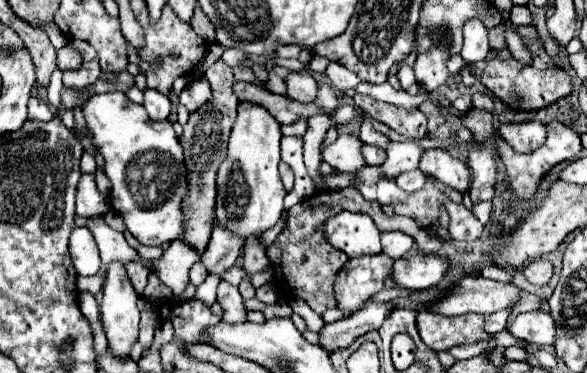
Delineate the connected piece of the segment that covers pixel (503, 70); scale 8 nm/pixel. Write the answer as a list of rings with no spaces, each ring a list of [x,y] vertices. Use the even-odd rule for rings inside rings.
[[[511,22],[509,24],[499,24],[495,26],[493,30],[489,30],[489,44],[491,48],[495,50],[495,56],[487,62],[487,68],[481,76],[481,82],[505,104],[509,104],[513,110],[539,110],[539,108],[545,108],[553,102],[557,102],[559,98],[571,94],[571,80],[567,76],[567,72],[563,68],[557,68],[553,64],[553,60],[549,58],[549,54],[543,50],[543,44],[539,40],[539,34],[535,30],[535,26],[523,26],[523,28],[515,28]],[[505,26],[513,28],[521,38],[523,42],[531,48],[533,52],[533,66],[523,66],[521,62],[517,62],[509,48],[507,48],[507,42],[505,42],[505,36],[503,36],[503,30]]]

